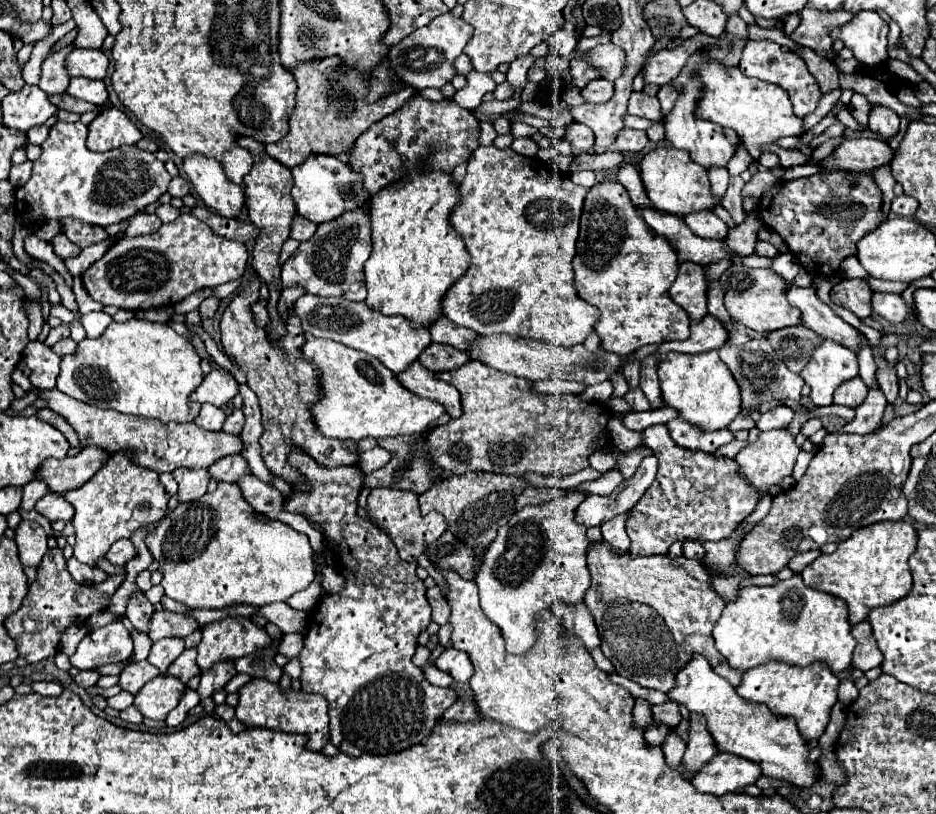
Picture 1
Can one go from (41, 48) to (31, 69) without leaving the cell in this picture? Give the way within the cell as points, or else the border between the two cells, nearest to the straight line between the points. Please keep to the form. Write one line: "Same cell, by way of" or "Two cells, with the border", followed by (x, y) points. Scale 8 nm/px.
Same cell, by way of (36, 59)

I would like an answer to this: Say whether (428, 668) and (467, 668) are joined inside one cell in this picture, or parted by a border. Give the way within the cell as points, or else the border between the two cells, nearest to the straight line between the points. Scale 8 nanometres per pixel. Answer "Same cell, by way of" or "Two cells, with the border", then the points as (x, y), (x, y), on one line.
Two cells, with the border (435, 665), (436, 668), (439, 668), (442, 672), (446, 672), (450, 676), (452, 676), (452, 680), (454, 680), (454, 683)

